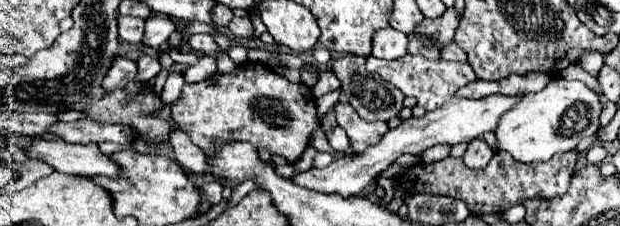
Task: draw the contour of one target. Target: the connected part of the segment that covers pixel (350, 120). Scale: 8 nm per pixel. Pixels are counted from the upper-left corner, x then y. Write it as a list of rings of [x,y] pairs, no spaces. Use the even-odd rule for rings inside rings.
[[[347,101],[335,105],[335,115],[337,123],[347,131],[355,153],[365,153],[367,147],[375,145],[389,131],[387,123],[365,123]]]

